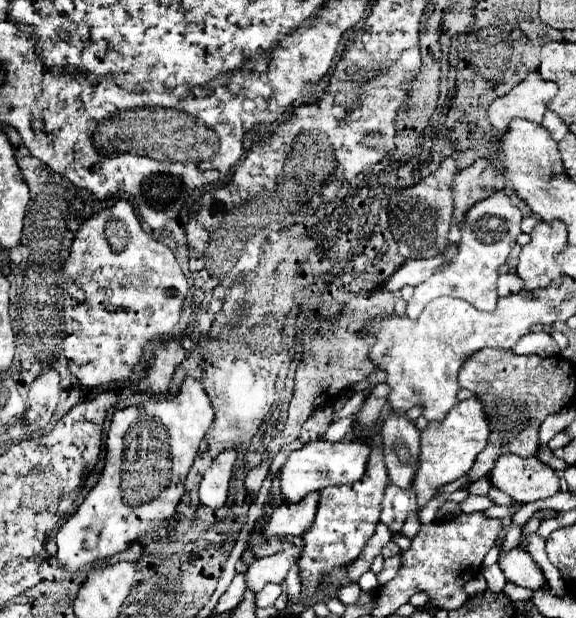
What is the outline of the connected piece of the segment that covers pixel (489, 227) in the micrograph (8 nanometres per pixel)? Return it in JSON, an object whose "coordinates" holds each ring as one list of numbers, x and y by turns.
{"coordinates":[[495,192,487,200,477,202,477,206,471,206,461,222,461,232,463,238,459,242,459,252,449,264,439,274,433,274,429,280,421,282,415,288,415,294,407,302,407,316,417,316,423,312,423,308,441,296,453,296,461,298,469,304,473,304,477,310,493,312,497,308,497,276,499,276,499,266,505,264,511,248,517,244,517,236,521,234,521,224,523,214,521,210,511,202,511,198,505,192]]}

